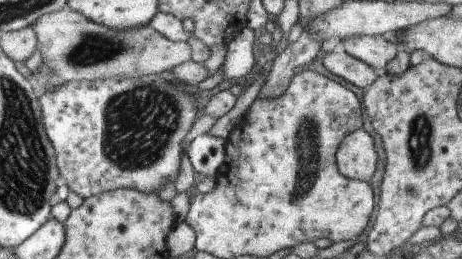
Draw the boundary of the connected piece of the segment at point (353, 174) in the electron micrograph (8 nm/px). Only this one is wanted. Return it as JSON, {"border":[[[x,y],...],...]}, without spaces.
{"border":[[[361,128],[340,141],[335,155],[337,169],[347,179],[367,182],[375,173],[376,154],[372,138]]]}

